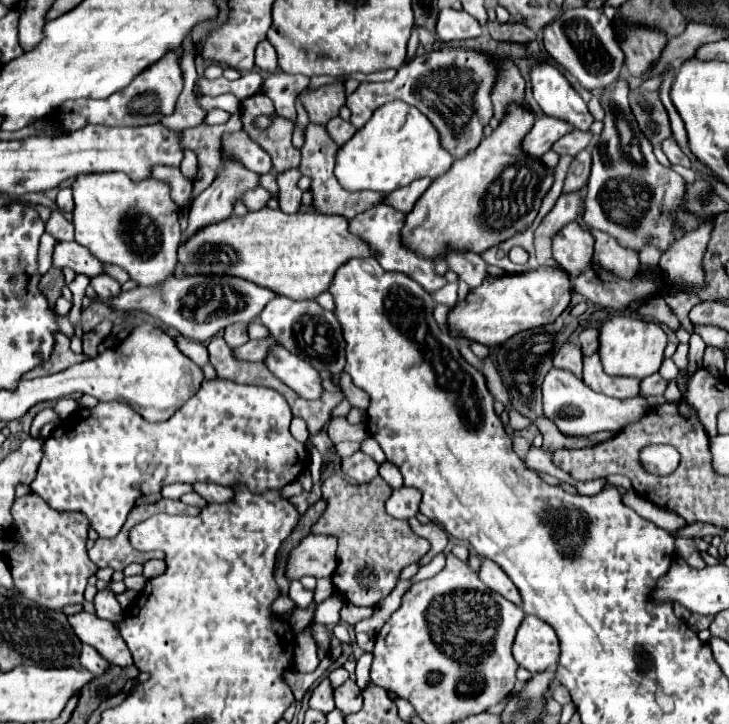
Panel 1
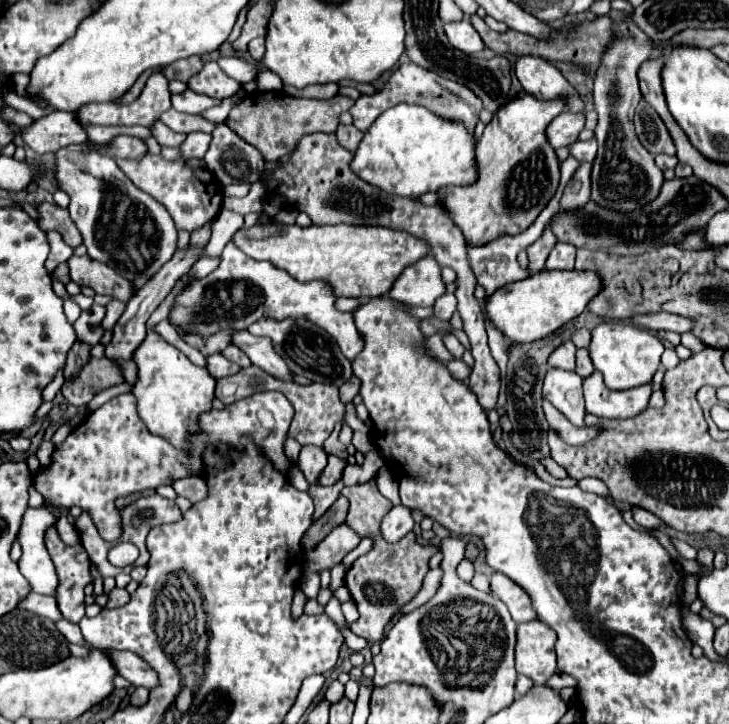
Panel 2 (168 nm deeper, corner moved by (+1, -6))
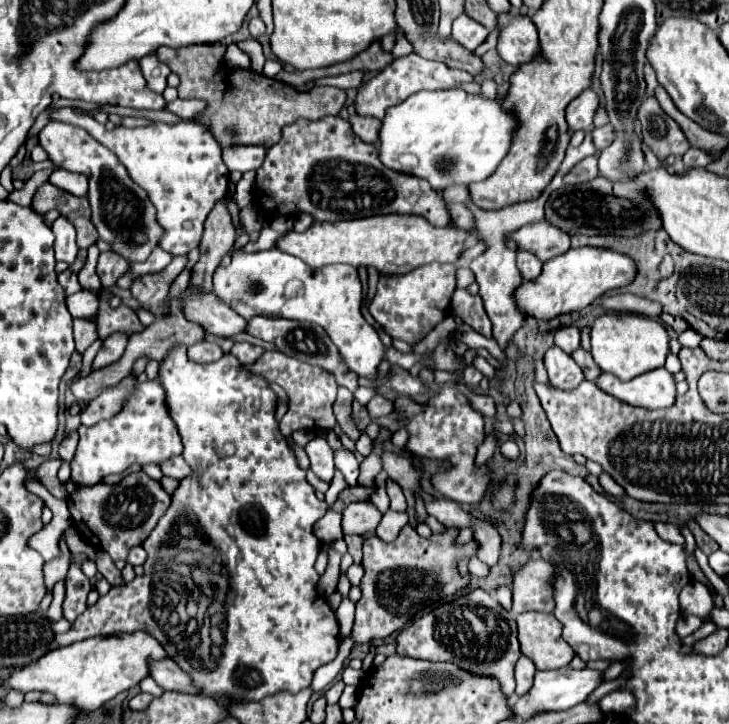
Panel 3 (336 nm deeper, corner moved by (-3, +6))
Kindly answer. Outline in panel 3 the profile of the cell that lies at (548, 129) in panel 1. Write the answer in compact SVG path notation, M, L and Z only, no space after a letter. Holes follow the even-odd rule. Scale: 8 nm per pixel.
M591 88L583 90L575 100L571 100L565 110L569 130L591 132L593 130L593 114L595 114L597 106L599 106L599 98Z

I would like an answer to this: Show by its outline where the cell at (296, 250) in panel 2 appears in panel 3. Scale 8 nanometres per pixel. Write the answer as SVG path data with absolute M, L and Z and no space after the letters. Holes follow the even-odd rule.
M385 214L369 216L357 220L339 220L339 222L313 222L305 232L287 232L277 240L277 248L301 258L311 268L321 268L327 264L349 264L349 266L373 266L379 276L401 276L411 272L411 268L429 264L429 262L449 262L455 264L463 240L467 238L465 230L457 228L437 228L431 226L421 216L411 214Z

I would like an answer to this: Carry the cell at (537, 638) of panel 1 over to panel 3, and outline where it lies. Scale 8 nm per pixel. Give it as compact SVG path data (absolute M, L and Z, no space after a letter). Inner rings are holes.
M523 612L517 616L521 652L533 660L537 670L567 666L575 652L561 638L561 622L553 614Z

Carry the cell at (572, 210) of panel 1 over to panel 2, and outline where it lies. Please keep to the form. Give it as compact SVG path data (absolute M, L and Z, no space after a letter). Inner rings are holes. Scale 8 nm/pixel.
M547 226L547 228L545 228L545 232L543 232L543 236L527 248L527 258L529 258L527 272L529 272L529 274L535 274L535 272L543 270L545 260L547 260L547 256L549 256L549 252L551 252L551 248L555 246L555 242L557 242L557 240L555 240L555 236L553 236L551 228Z

